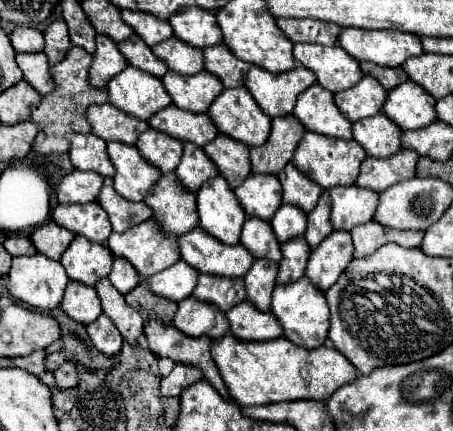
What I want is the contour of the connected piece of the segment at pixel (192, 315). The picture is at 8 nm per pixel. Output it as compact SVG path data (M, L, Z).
M184 298L178 302L178 312L172 324L190 338L208 336L210 340L218 340L228 332L226 316L208 302L200 302L196 298Z

